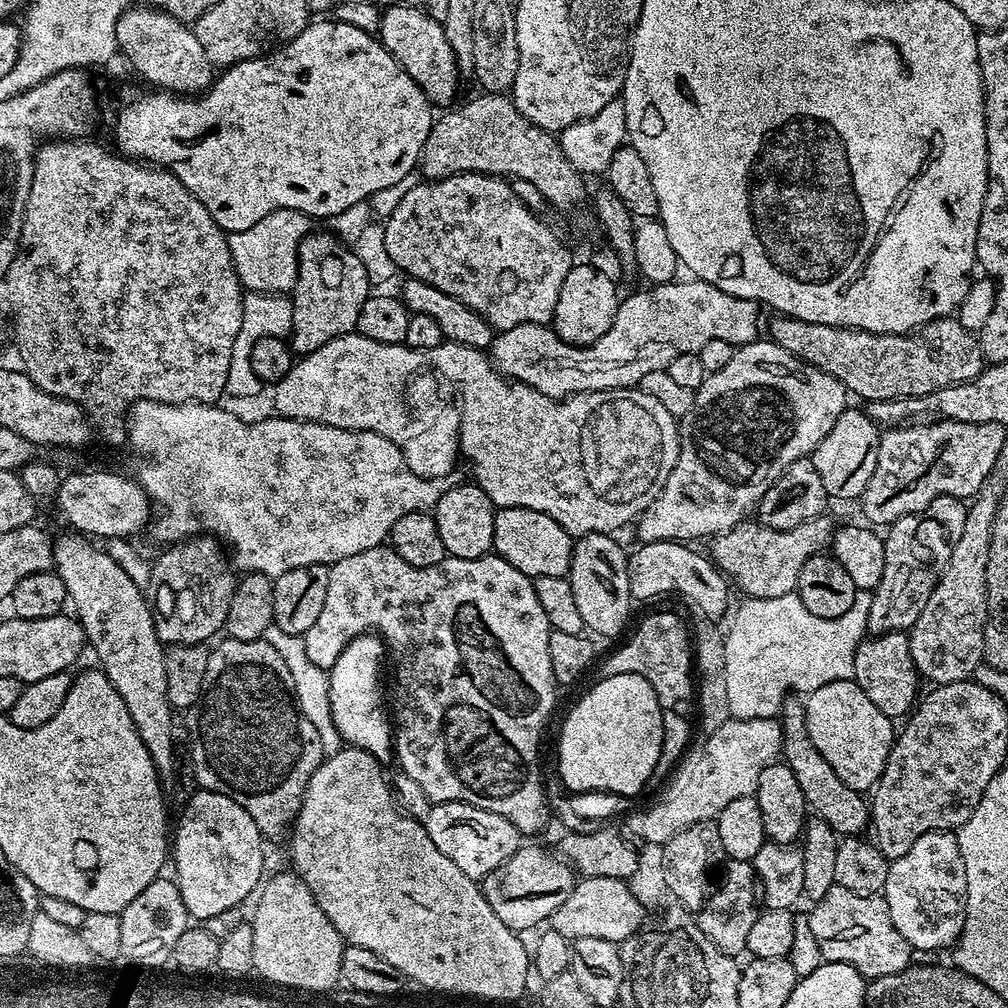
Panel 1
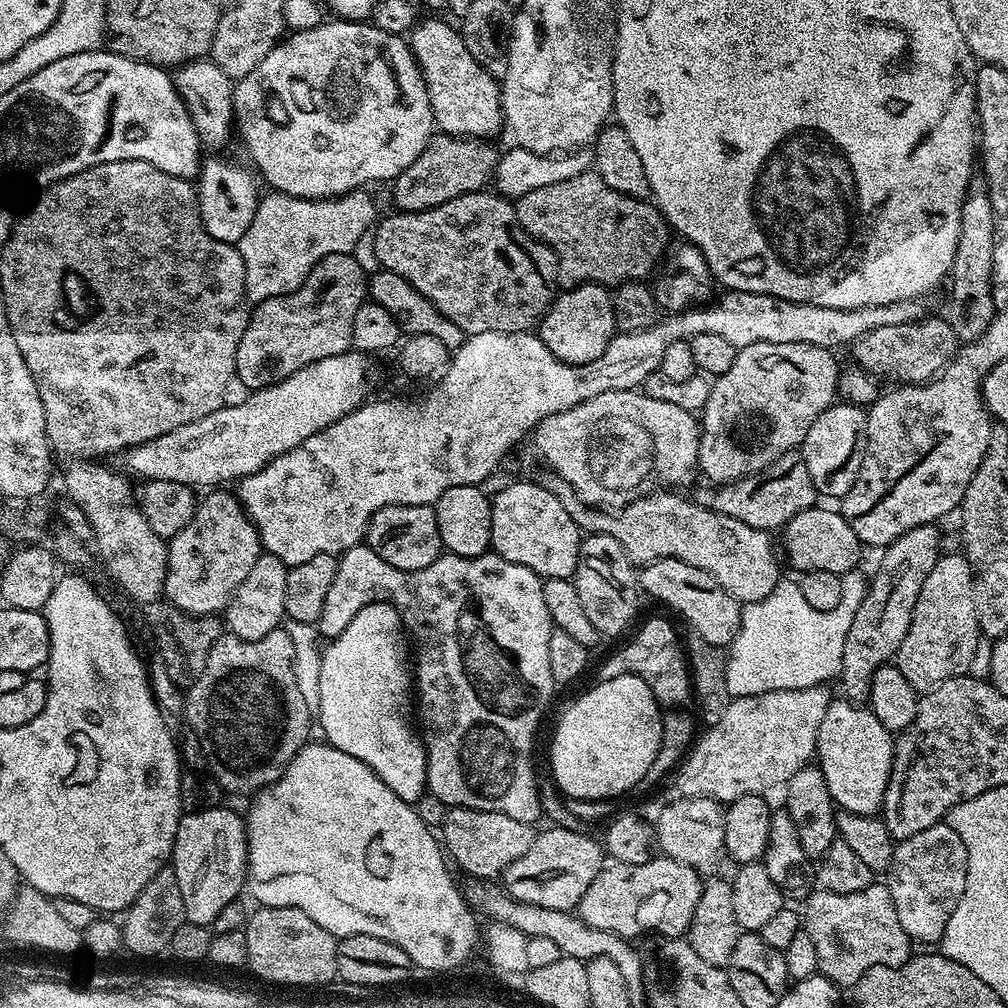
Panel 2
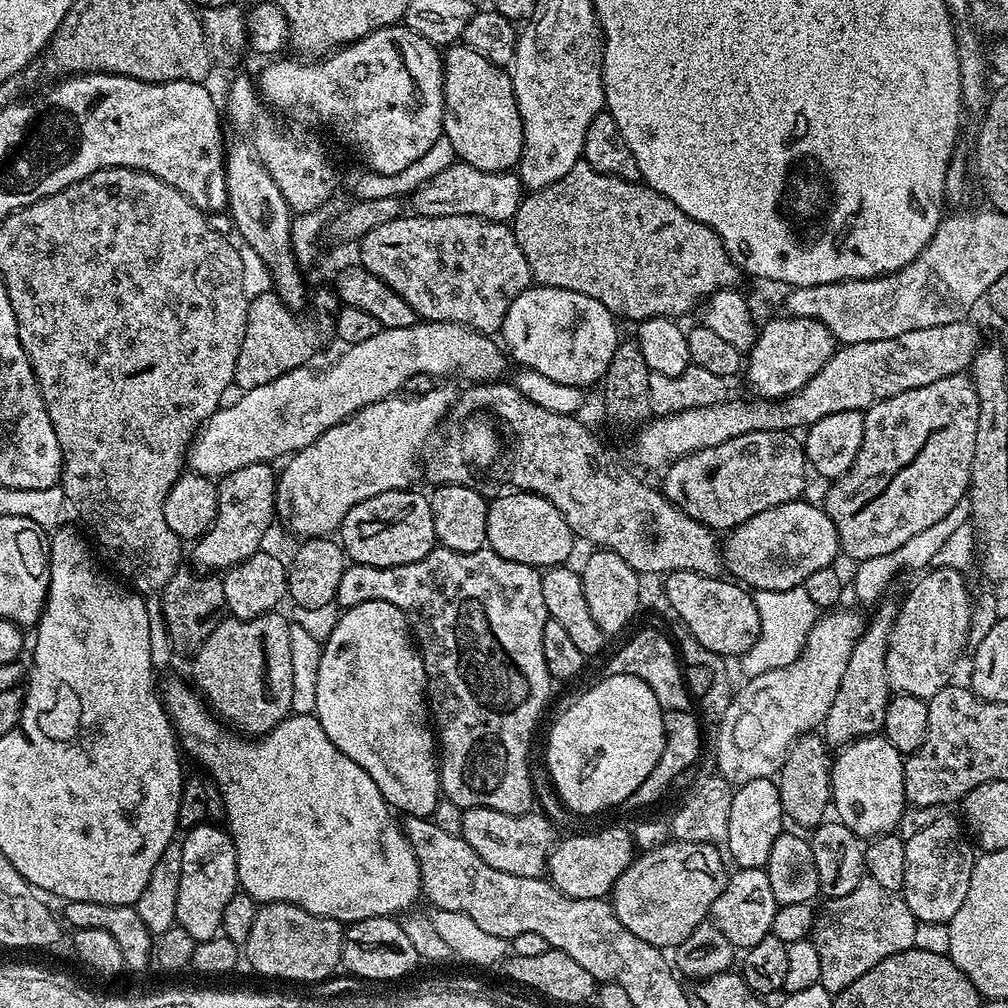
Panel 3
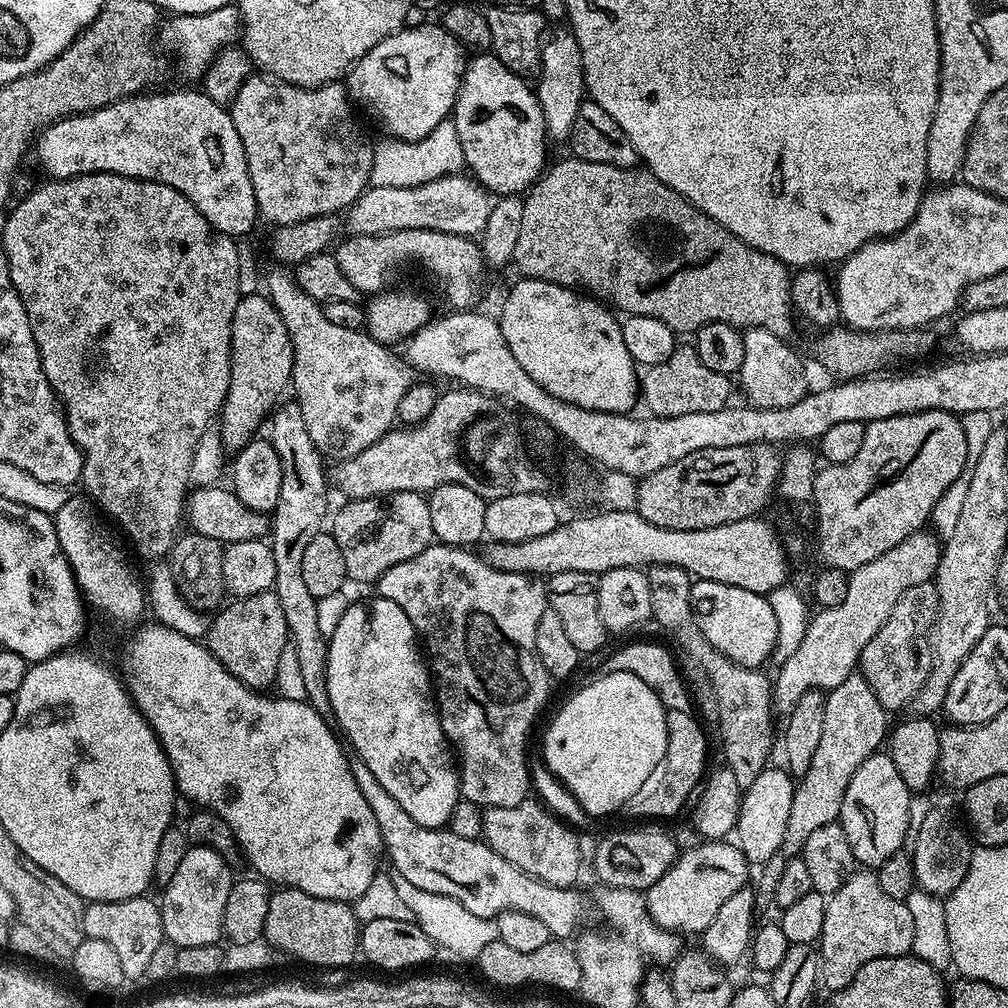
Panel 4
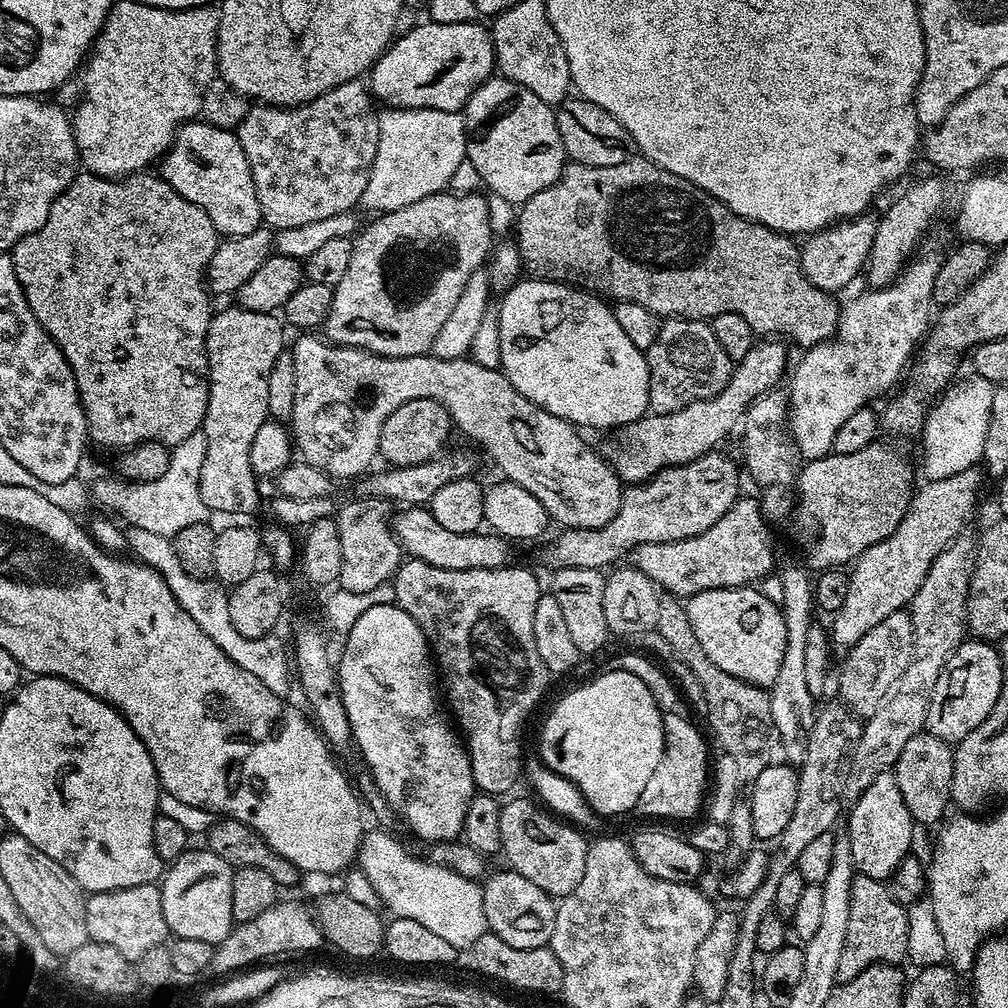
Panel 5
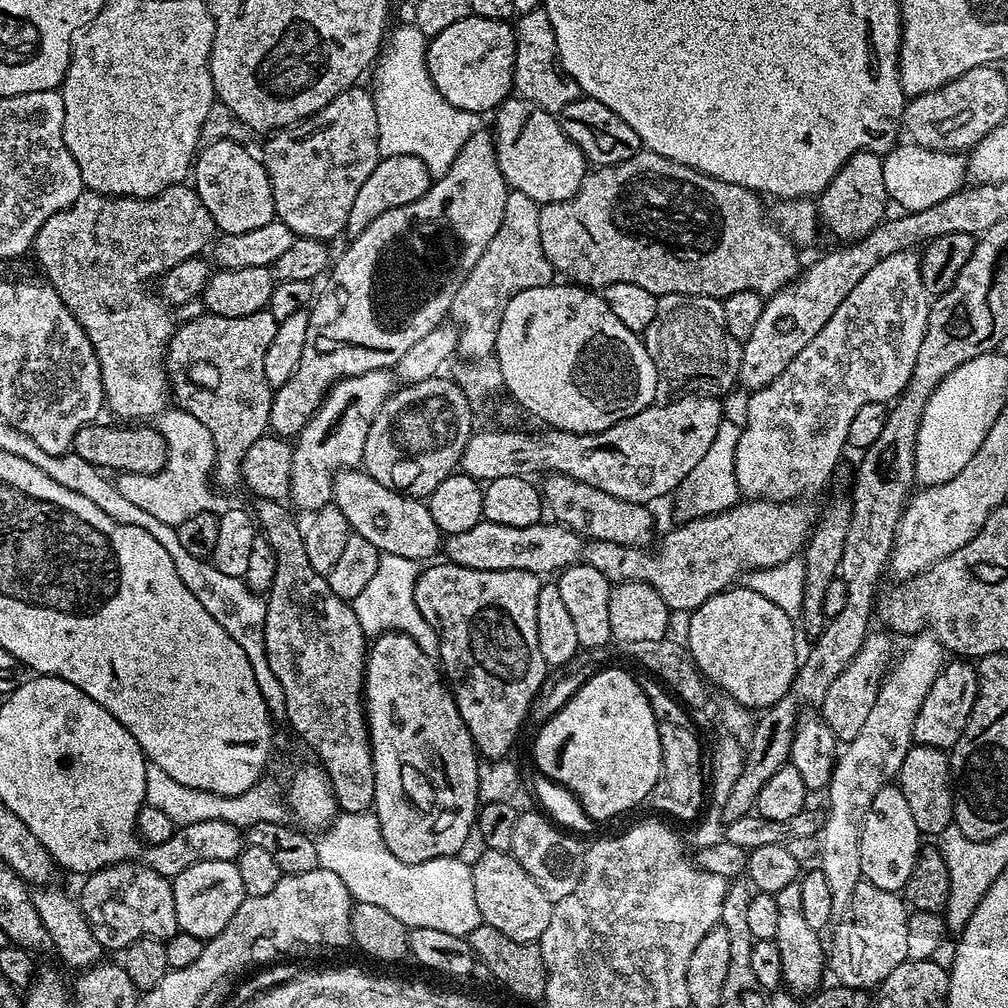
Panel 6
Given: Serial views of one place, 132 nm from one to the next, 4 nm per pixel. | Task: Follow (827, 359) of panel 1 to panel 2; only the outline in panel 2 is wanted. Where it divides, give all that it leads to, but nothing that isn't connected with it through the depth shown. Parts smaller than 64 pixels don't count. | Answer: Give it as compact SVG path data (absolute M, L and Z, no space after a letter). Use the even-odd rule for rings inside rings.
M930 318L915 320L895 326L878 326L851 345L850 352L857 365L872 376L884 380L896 380L900 384L922 384L939 375L958 350L958 341L947 319Z

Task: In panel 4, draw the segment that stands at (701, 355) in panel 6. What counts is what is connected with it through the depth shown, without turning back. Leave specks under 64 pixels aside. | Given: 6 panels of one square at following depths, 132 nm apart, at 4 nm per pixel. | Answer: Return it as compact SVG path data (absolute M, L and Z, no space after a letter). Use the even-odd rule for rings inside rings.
M678 346L666 362L647 365L642 372L642 404L653 416L677 416L678 414L706 414L710 410L729 407L733 381L710 370L696 353L695 347Z

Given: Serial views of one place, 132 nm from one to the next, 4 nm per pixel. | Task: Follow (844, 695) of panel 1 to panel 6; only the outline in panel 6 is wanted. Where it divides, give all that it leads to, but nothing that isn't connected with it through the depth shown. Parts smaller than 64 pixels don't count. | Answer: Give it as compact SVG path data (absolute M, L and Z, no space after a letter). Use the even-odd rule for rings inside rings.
M895 783L887 784L874 794L874 802L870 802L870 810L866 810L866 818L862 822L860 861L863 879L878 886L878 890L899 893L907 889L910 870L914 870L921 847L922 834L918 826L914 826L910 805L906 798L902 798L902 790Z

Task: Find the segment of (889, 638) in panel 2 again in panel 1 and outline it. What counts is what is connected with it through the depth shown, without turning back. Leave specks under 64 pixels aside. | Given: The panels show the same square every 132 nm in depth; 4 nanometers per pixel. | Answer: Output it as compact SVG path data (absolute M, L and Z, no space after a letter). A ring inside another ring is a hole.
M943 496L934 498L926 510L918 510L918 514L906 514L906 518L898 518L887 525L884 536L884 569L878 586L871 589L873 602L870 605L870 614L867 631L872 634L885 632L908 632L914 622L918 622L918 614L926 607L930 594L946 566L950 562L952 544L958 542L962 534L962 526L966 526L968 504L958 496Z

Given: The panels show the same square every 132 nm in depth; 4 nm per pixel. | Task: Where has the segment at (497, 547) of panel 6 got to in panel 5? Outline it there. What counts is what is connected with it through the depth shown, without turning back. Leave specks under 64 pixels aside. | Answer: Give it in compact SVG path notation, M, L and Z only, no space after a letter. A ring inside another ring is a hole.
M713 450L705 456L699 456L685 464L673 468L664 468L658 475L642 484L634 484L623 489L620 498L618 514L610 522L600 528L566 528L563 529L553 544L544 548L544 560L549 564L549 569L557 568L599 568L608 570L617 562L625 559L626 553L640 544L653 544L654 542L678 542L686 538L694 538L702 534L702 530L710 530L718 518L722 518L728 510L734 507L736 501L741 499L740 472L736 464L728 456L723 456L723 451Z

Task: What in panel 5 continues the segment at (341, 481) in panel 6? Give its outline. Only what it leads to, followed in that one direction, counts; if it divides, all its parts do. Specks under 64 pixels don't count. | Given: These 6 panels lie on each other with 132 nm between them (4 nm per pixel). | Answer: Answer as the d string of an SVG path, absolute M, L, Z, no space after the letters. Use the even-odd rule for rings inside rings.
M408 506L397 512L400 513L397 516L395 513L390 520L392 532L401 549L413 560L421 560L442 570L494 570L509 563L510 544L503 536L484 530L454 534L454 530L439 525L431 510L424 506Z

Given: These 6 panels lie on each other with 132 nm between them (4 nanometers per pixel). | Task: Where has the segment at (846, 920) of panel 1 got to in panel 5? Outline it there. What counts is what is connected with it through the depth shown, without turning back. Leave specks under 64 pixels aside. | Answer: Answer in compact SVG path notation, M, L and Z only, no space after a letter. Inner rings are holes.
M859 874L852 878L850 898L850 927L846 929L846 946L838 958L837 981L858 978L866 966L875 964L899 965L907 957L907 911L888 890L887 883Z

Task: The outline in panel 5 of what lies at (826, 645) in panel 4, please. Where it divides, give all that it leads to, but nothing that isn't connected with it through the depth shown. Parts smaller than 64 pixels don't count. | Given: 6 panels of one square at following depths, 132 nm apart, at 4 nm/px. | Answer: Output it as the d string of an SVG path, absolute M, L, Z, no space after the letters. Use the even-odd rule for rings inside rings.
M979 467L962 470L962 474L954 474L945 480L928 480L924 485L915 489L912 505L907 514L902 518L898 530L890 534L882 542L870 546L851 565L848 581L850 582L850 594L846 594L846 602L842 602L842 610L838 610L832 617L830 623L830 639L837 649L847 650L852 648L882 618L901 611L905 606L911 605L914 594L918 594L918 586L926 578L930 566L955 540L961 539L964 527L972 520L976 512L976 499L980 496L980 472Z

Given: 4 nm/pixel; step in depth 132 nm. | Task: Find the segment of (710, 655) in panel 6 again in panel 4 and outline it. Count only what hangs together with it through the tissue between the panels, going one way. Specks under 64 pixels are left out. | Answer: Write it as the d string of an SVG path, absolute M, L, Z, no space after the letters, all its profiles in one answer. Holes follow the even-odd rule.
M696 580L692 585L692 608L702 634L706 636L711 646L714 646L715 650L721 651L726 658L741 664L742 667L754 669L759 669L768 659L773 659L778 638L778 621L767 595L742 590L738 586L726 586L722 582Z

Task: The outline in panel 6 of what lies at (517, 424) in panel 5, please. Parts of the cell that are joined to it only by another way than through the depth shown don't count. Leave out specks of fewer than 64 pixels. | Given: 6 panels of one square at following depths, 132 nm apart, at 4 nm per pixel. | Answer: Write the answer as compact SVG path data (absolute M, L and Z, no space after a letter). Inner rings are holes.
M379 368L366 374L346 376L328 389L318 411L294 440L288 491L288 500L293 509L301 508L305 514L311 514L332 503L333 475L345 468L356 468L363 461L370 422L374 422L378 410L382 410L392 395L392 380L394 376L389 369ZM549 475L542 484L542 495L551 519L565 528L580 533L588 540L618 542L622 546L647 548L652 540L652 508L643 504L626 502L606 494L606 490L594 490L586 482L578 482L569 476Z

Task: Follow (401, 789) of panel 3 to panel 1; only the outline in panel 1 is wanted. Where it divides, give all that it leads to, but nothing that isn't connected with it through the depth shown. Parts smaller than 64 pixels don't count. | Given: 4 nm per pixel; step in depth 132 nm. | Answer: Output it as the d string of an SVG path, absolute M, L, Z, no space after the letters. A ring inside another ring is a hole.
M365 634L354 638L346 646L346 650L338 656L338 662L328 672L330 682L330 714L334 718L334 726L338 730L341 741L345 745L361 748L381 762L391 761L394 756L394 728L390 716L384 713L384 692L380 689L380 659L385 659L384 641L375 634Z

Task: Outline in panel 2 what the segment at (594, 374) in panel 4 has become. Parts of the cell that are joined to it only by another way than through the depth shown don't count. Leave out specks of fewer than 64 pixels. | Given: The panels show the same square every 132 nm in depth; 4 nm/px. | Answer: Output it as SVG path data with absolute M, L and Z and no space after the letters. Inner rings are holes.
M583 284L577 288L561 291L548 307L538 325L538 335L544 345L562 362L567 364L589 364L594 358L602 358L606 346L617 335L615 312L612 309L613 297L603 284Z

